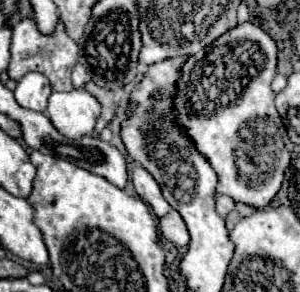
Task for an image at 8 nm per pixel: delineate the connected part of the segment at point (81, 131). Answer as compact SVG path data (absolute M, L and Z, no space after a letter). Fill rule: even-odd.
M87 90L51 92L47 116L53 126L69 140L91 134L101 112L99 102Z

